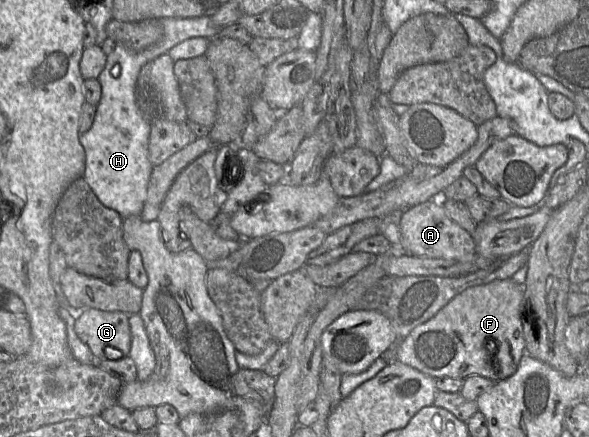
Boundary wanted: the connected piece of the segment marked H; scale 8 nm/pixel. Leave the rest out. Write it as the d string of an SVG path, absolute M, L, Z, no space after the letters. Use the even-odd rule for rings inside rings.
M208 16L193 18L162 18L163 36L155 44L136 52L122 43L107 55L106 65L97 78L102 87L101 100L91 128L79 141L85 150L82 178L99 201L123 218L140 216L154 166L149 159L149 136L152 121L147 120L136 101L136 85L141 68L185 40L196 37L217 37L221 31Z

